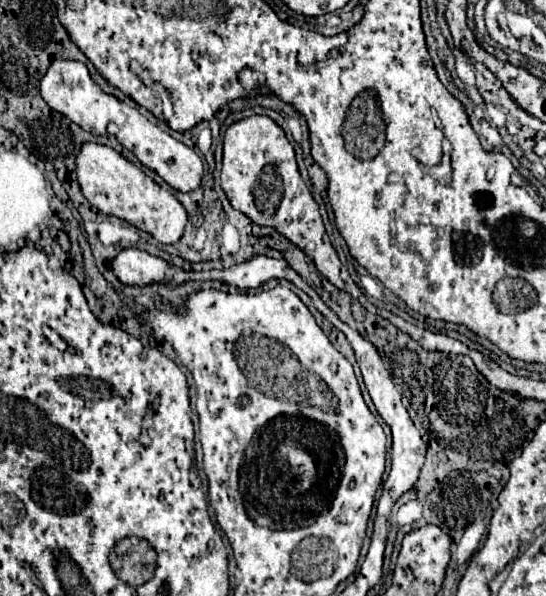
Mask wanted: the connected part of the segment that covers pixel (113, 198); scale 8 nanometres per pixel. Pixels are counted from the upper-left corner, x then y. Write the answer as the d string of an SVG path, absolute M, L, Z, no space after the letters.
M91 142L83 144L77 156L77 178L83 196L103 214L117 216L133 224L135 228L151 234L163 244L175 244L183 236L187 226L187 212L181 202L113 148Z

